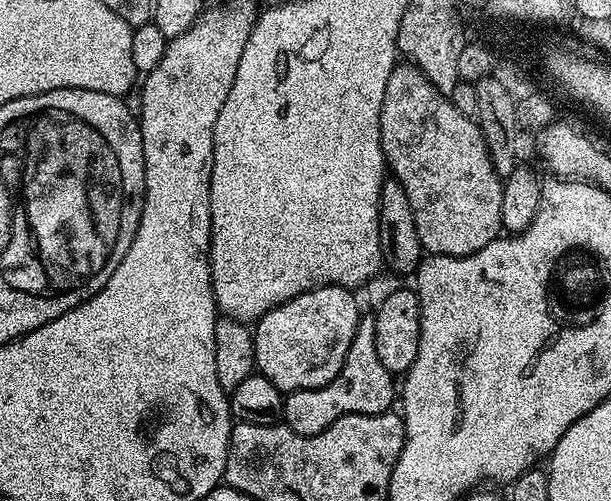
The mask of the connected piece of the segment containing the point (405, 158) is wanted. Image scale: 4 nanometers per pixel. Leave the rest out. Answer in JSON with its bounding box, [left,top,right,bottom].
[379,63,503,257]

